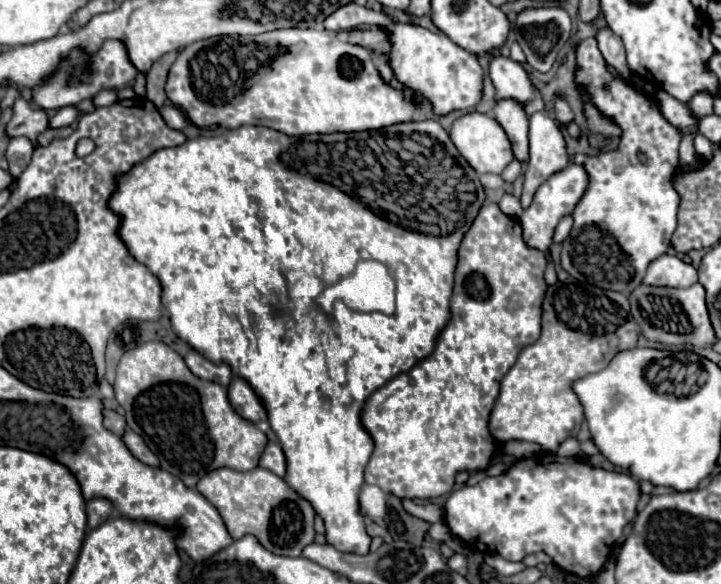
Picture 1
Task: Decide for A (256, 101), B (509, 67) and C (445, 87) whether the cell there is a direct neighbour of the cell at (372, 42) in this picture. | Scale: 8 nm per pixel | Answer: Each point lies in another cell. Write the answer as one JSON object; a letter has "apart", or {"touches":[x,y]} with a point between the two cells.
{"A":{"touches":[359,44]},"B":"apart","C":{"touches":[386,40]}}

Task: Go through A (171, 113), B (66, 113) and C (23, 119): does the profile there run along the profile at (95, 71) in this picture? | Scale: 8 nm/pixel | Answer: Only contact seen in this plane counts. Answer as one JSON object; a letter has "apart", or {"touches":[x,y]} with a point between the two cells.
{"A":"apart","B":{"touches":[66,106]},"C":{"touches":[40,108]}}

